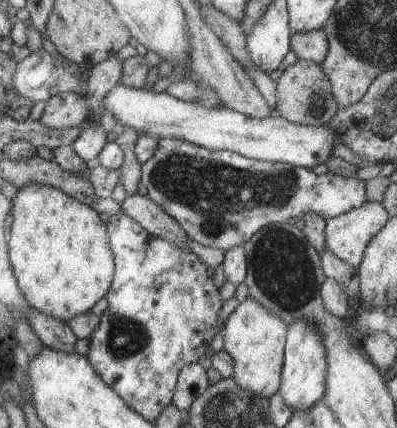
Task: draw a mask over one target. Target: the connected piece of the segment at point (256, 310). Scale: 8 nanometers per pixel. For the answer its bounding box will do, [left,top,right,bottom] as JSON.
[222,296,286,400]

